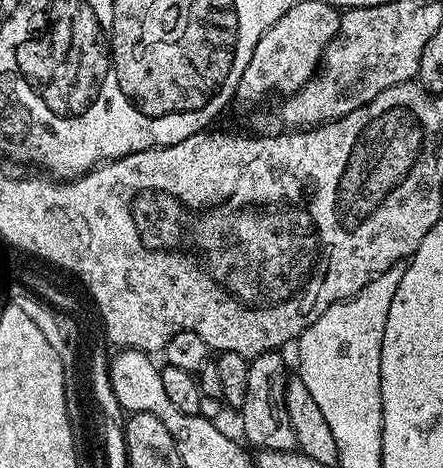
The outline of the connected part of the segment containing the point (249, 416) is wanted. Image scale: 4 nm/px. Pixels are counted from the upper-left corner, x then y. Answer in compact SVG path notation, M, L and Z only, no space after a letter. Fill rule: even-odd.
M269 350L266 354L257 354L249 359L248 392L244 392L244 404L240 408L243 434L241 437L247 443L250 441L258 450L293 450L296 446L292 424L288 420L284 404L288 371L286 362L280 355L278 350Z

